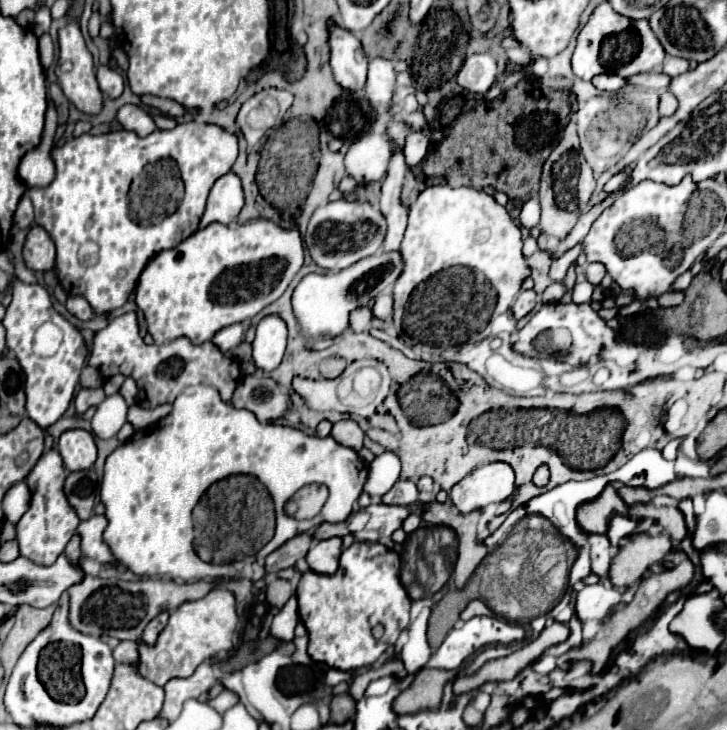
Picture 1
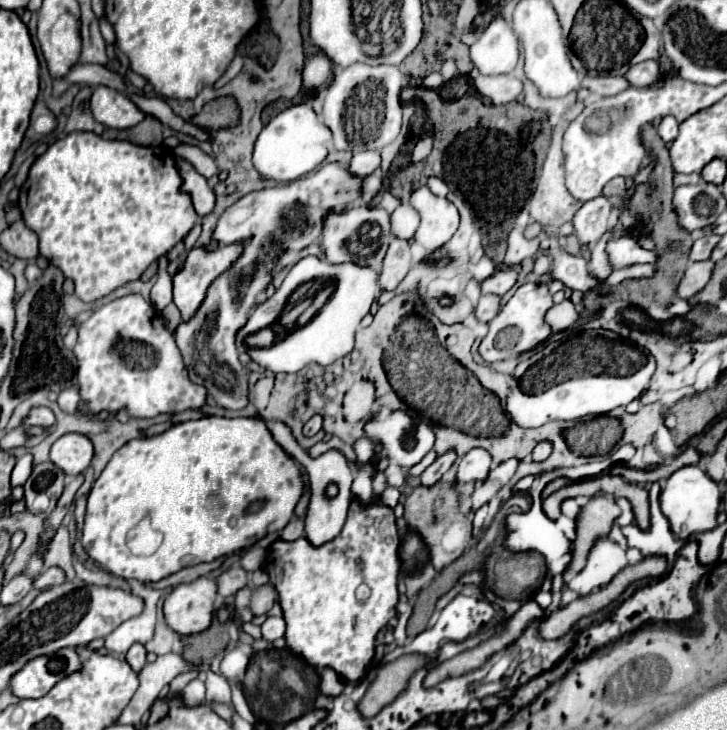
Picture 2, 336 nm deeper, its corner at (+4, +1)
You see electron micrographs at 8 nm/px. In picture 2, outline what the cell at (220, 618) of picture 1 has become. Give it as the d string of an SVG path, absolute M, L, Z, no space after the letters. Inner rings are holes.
M210 577L178 585L164 601L168 627L180 635L198 635L206 631L212 625L216 595L218 587Z

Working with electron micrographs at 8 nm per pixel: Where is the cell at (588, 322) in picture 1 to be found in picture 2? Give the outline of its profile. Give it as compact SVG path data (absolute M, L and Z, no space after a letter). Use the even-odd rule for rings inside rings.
M526 283L526 285L518 287L518 291L516 291L514 297L506 303L506 307L502 307L500 313L490 321L490 333L488 333L486 339L480 343L480 353L482 353L482 357L484 357L486 361L504 361L504 359L508 359L508 357L518 357L520 353L524 353L524 351L528 351L528 349L534 349L536 345L544 343L544 341L550 337L550 333L552 333L550 325L548 325L546 319L544 319L546 311L548 311L552 305L554 305L554 301L552 301L552 295L548 293L548 285L546 285L546 283ZM512 327L518 331L516 343L514 343L512 347L506 347L506 349L500 351L500 349L496 347L496 337L498 337L500 331L512 329Z

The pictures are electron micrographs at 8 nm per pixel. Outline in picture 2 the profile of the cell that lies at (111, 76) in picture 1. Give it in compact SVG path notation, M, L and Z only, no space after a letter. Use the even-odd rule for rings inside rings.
M98 85L90 99L92 115L106 127L128 129L146 119L146 115L120 91Z

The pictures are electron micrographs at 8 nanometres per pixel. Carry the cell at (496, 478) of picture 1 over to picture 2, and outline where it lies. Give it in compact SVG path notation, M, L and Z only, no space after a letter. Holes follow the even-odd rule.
M472 449L462 457L458 465L456 481L458 483L484 483L488 479L490 465L492 465L492 457L486 449Z

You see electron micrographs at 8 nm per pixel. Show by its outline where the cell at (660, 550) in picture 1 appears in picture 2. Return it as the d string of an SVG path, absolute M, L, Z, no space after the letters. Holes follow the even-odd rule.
M596 495L584 505L582 515L576 523L574 557L572 557L570 567L564 573L566 579L570 579L578 571L582 571L582 565L586 565L586 557L588 557L590 549L594 547L594 541L598 541L598 537L606 537L610 533L612 523L618 519L618 515L620 515L620 507L614 503L614 499L604 497L604 495Z

